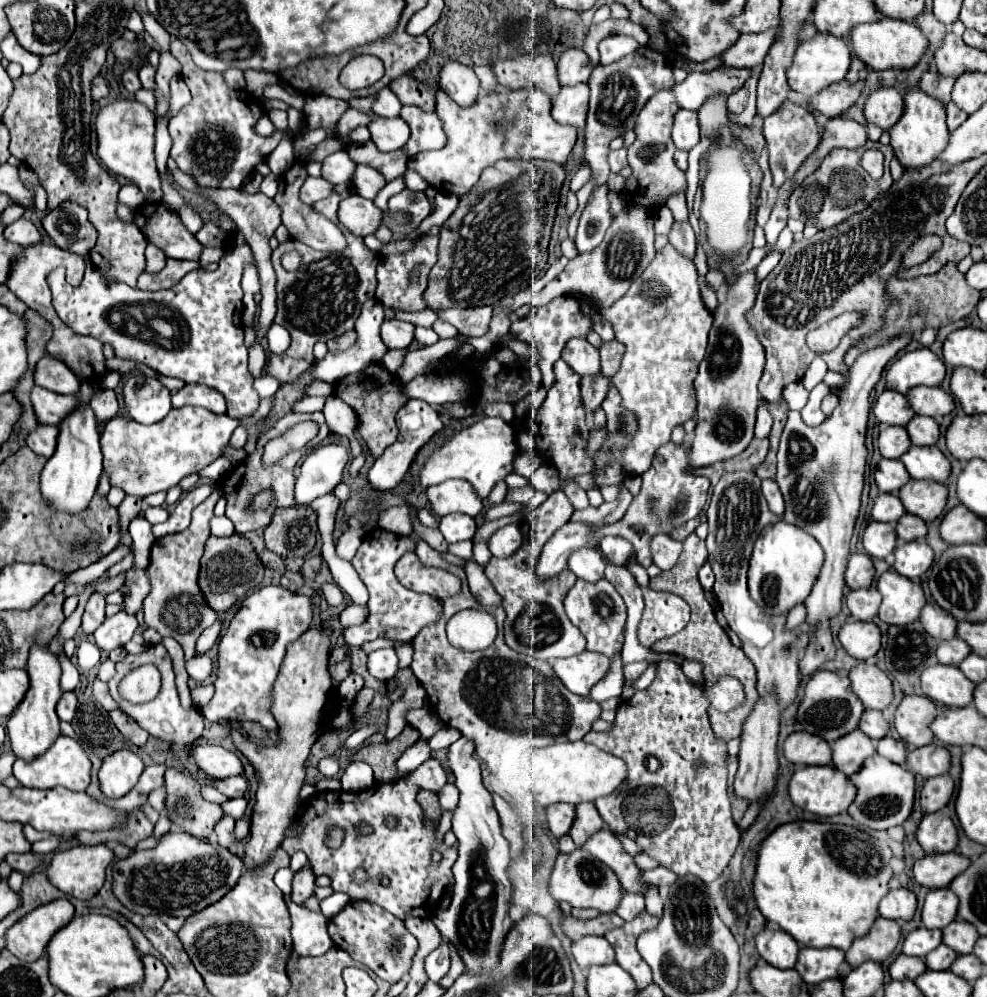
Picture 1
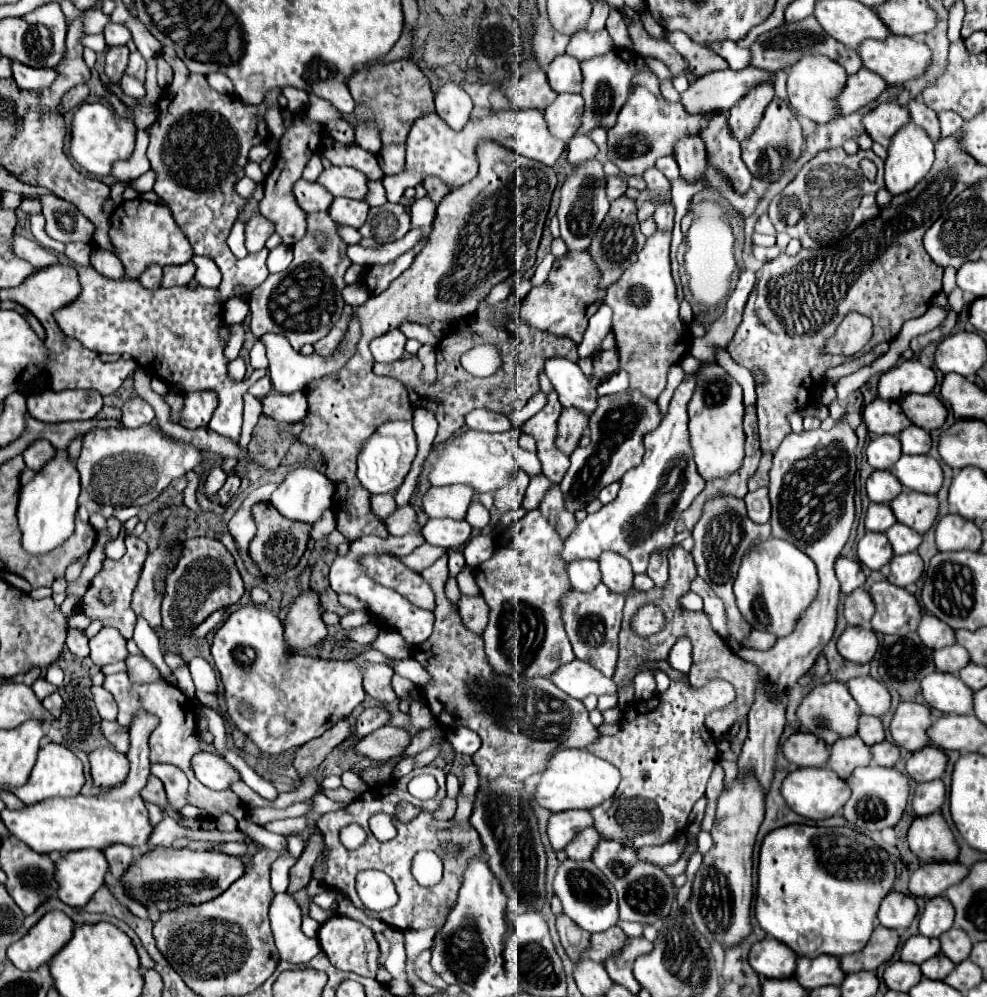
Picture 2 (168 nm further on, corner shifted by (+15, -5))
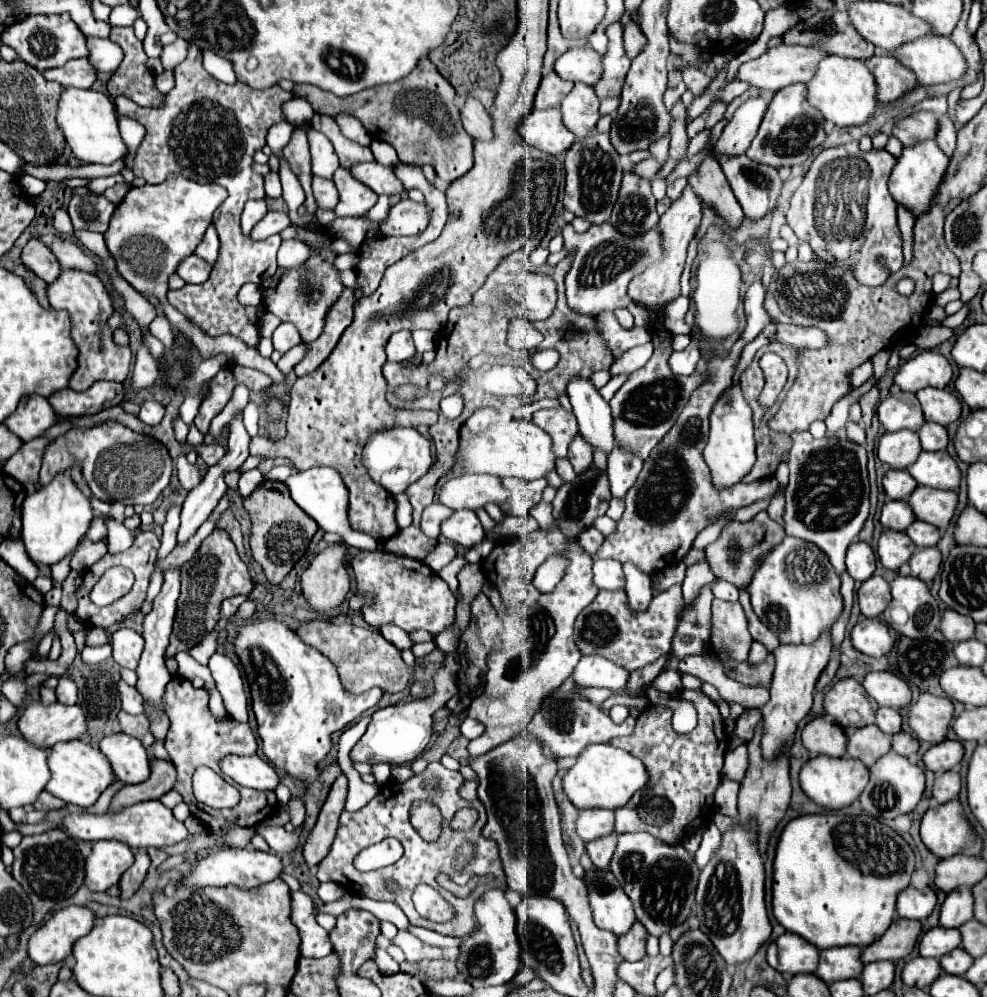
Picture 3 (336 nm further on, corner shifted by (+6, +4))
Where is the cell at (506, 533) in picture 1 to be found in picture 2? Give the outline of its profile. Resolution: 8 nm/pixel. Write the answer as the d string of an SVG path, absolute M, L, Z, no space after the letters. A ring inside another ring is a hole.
M484 533L472 537L464 547L466 565L472 569L476 569L480 563L490 559L492 555L494 555L494 541L490 535L484 535Z

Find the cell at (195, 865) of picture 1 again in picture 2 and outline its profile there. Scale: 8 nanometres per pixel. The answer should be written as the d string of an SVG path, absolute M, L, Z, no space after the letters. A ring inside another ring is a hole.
M156 845L134 861L122 875L120 883L126 893L144 907L156 905L160 913L178 909L182 905L200 905L224 893L244 873L244 863L216 851L192 851L186 847Z

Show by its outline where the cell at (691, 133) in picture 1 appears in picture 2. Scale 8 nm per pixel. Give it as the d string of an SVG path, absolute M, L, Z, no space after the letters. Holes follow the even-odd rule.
M698 133L686 135L684 139L676 141L674 145L674 159L680 167L680 175L684 179L698 179L704 177L706 169L706 147Z

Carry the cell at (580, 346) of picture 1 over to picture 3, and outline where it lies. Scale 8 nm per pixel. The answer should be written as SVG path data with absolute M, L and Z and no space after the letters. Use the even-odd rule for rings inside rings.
M575 378L567 388L573 414L579 422L581 438L593 448L609 454L615 446L613 438L613 418L609 404L591 386L589 380Z

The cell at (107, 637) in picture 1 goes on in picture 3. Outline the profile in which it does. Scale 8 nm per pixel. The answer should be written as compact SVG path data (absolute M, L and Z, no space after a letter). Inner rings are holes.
M119 628L117 632L113 632L111 636L111 646L113 646L113 658L117 664L121 664L123 668L137 668L137 662L141 658L145 640L141 634L137 634L131 628Z

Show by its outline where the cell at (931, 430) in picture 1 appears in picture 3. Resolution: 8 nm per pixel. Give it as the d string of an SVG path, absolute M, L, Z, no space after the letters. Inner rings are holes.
M925 422L925 426L921 426L919 430L919 438L921 438L921 446L923 450L945 450L949 444L949 436L945 426L941 424L931 424Z

